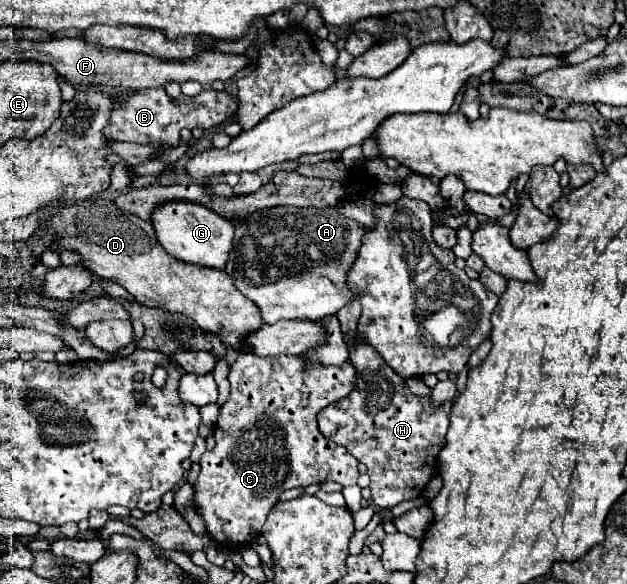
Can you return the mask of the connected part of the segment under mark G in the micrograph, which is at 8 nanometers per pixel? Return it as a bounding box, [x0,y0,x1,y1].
[151,200,233,270]

